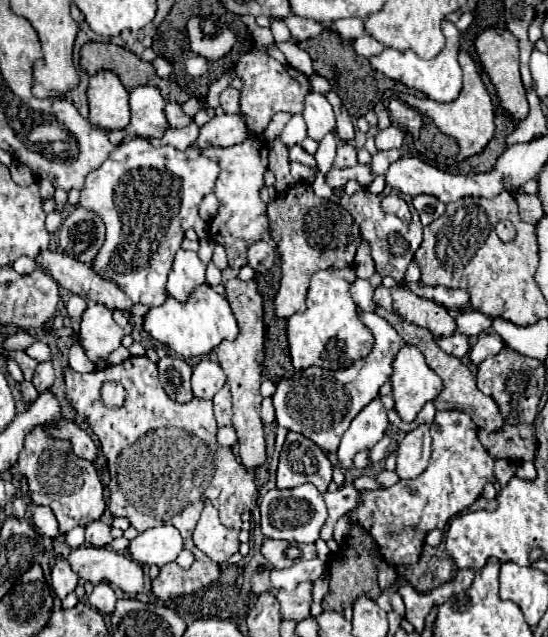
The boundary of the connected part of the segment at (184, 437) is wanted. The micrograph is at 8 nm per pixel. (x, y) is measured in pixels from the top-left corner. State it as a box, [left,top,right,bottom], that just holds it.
[63,357,257,599]

